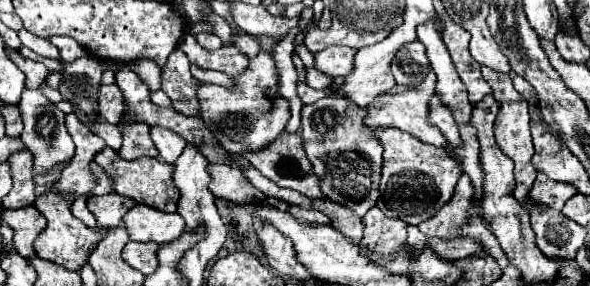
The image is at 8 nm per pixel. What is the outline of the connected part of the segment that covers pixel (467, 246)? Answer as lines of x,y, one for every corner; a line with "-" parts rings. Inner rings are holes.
432,237
432,239
428,239
428,247
430,249
436,249
440,253
440,257
444,257
444,259
464,259
464,257
474,255
474,253
486,255
486,253
482,253
480,245
476,241
472,241
472,239
446,241
446,239

